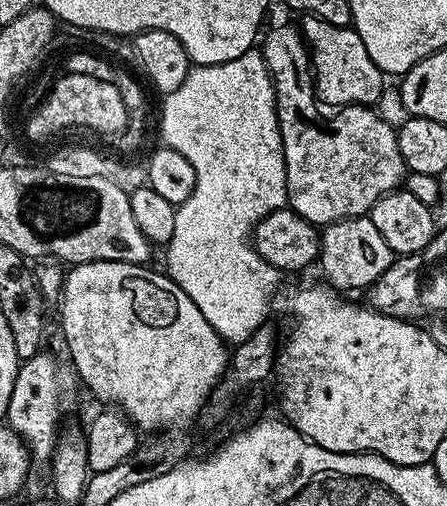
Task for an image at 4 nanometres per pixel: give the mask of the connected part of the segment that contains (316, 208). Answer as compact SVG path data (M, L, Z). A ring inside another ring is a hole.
M278 25L266 38L261 38L260 52L274 84L278 112L278 130L284 147L286 164L286 200L289 208L313 225L325 227L333 221L364 217L385 193L395 192L403 184L408 170L398 150L398 134L365 105L329 105L314 90L314 71L310 67L310 50L301 32L290 25Z

